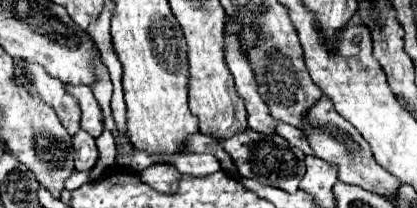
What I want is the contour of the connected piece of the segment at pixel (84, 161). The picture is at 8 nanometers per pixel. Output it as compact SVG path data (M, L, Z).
M79 131L73 137L73 147L75 147L75 171L89 171L89 169L93 169L93 165L97 161L95 139L89 137L89 133Z

